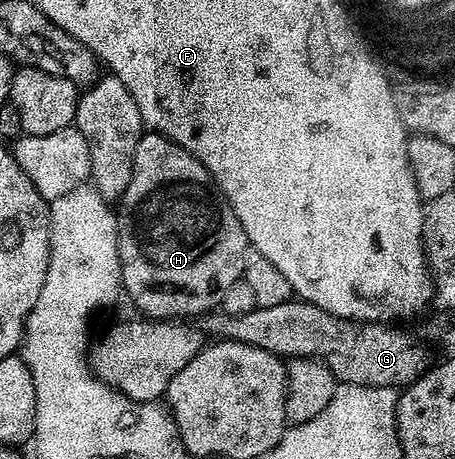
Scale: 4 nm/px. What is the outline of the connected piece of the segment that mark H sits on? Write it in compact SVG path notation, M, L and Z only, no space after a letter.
M154 130L144 131L133 158L133 178L117 208L119 222L119 261L123 271L122 291L152 320L175 320L199 316L215 308L227 291L243 279L249 251L247 235L215 180L179 144Z

